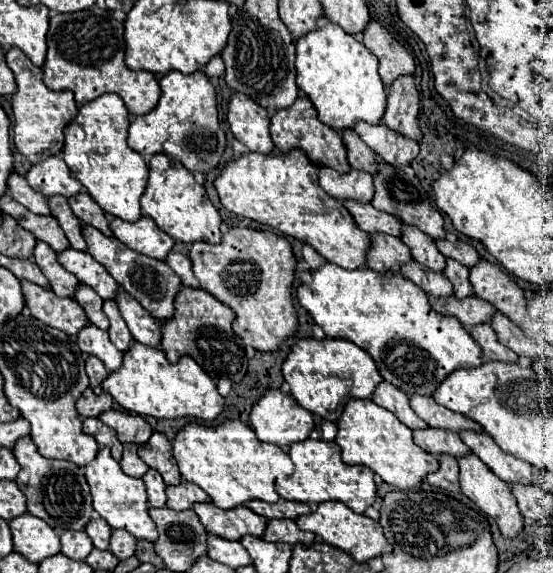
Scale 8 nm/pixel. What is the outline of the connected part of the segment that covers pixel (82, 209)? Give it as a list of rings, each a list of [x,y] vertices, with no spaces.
[[[87,191],[79,193],[77,197],[69,199],[69,205],[75,213],[75,217],[83,223],[83,225],[91,225],[95,229],[99,229],[103,235],[113,235],[113,231],[109,229],[109,221],[103,213],[103,209],[87,195]]]

